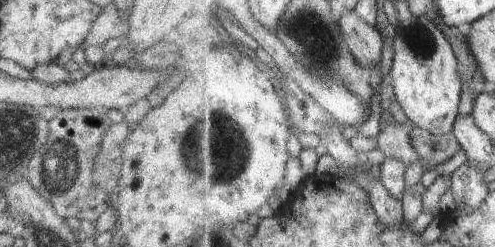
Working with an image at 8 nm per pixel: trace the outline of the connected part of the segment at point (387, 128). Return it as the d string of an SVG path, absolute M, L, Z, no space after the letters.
M382 122L380 132L376 137L377 149L381 149L387 156L395 156L395 158L403 160L408 168L419 164L421 156L413 144L413 127L409 123L385 124Z

